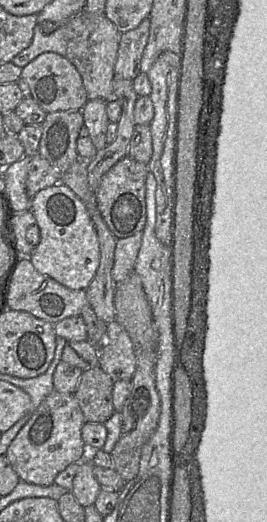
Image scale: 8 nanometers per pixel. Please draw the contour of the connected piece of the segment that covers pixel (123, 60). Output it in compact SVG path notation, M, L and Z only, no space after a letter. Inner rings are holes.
M145 17L135 28L121 32L114 65L115 77L133 80L141 72L141 59L149 33L149 17Z

